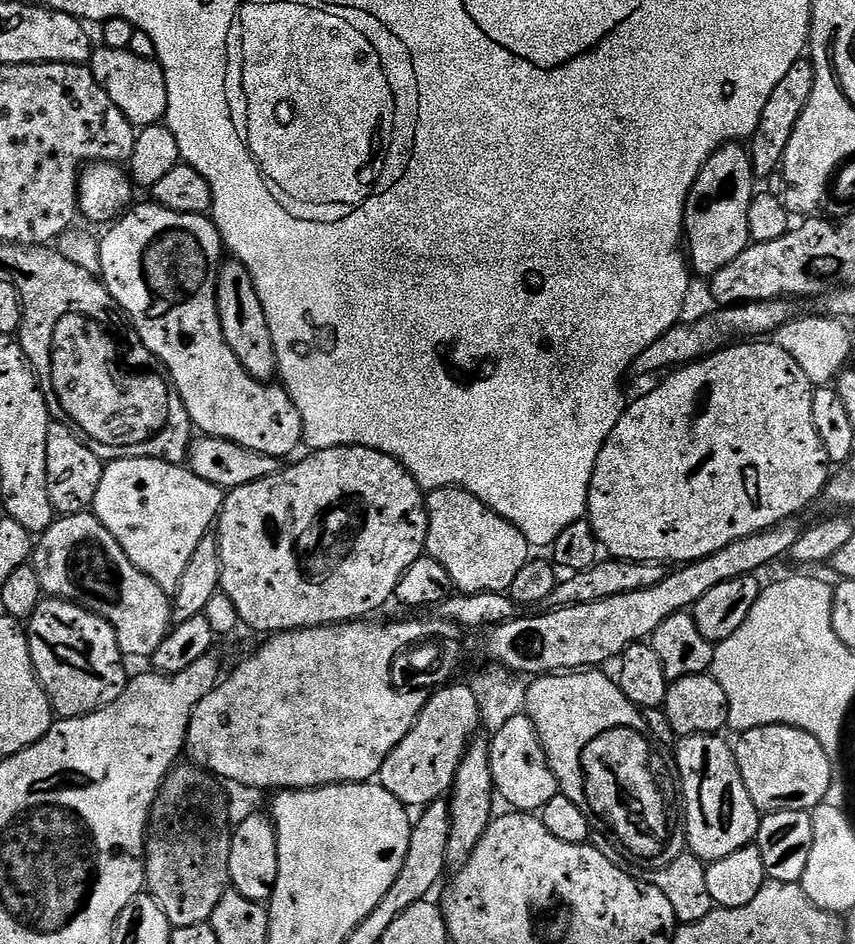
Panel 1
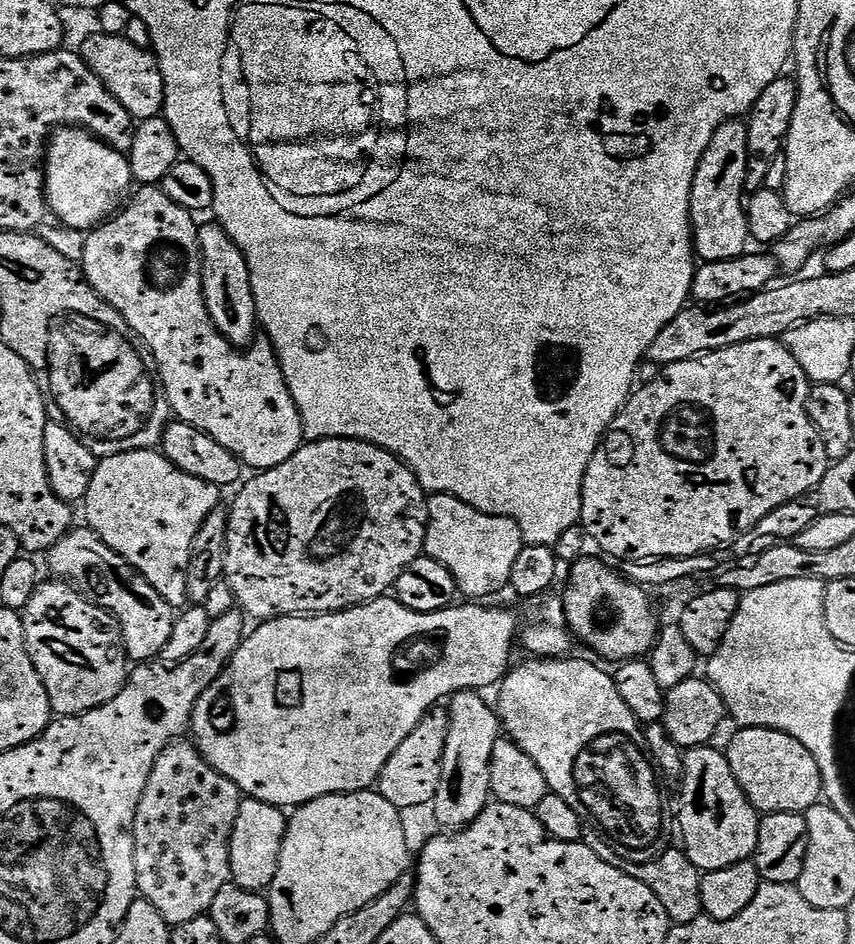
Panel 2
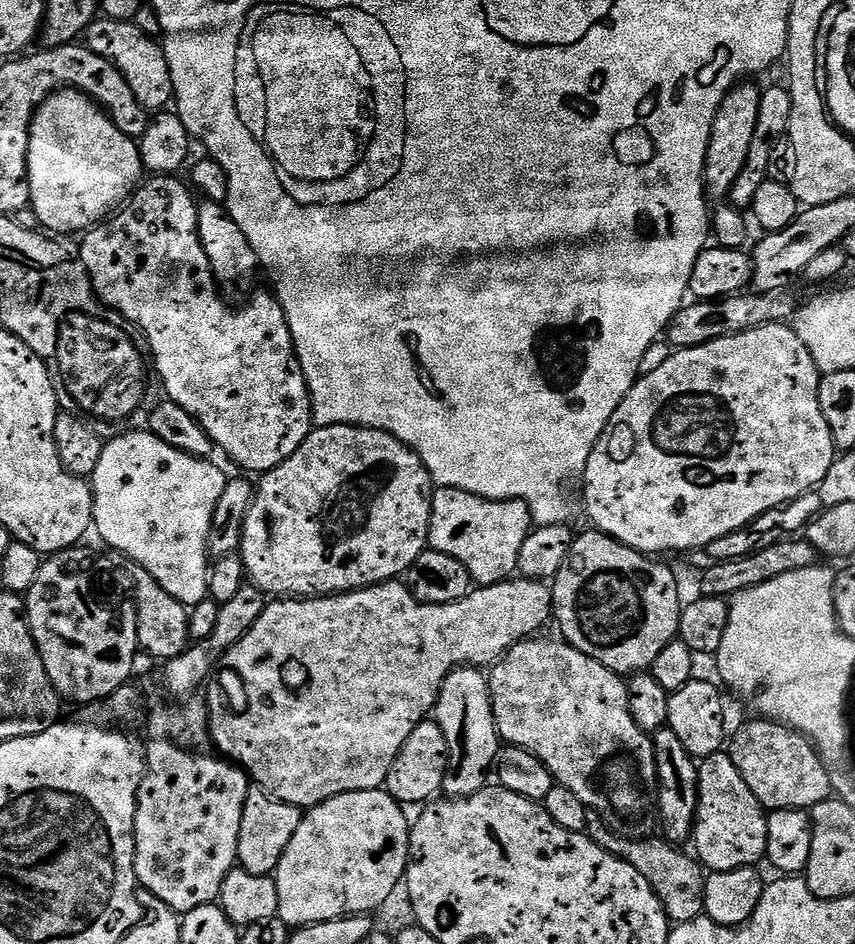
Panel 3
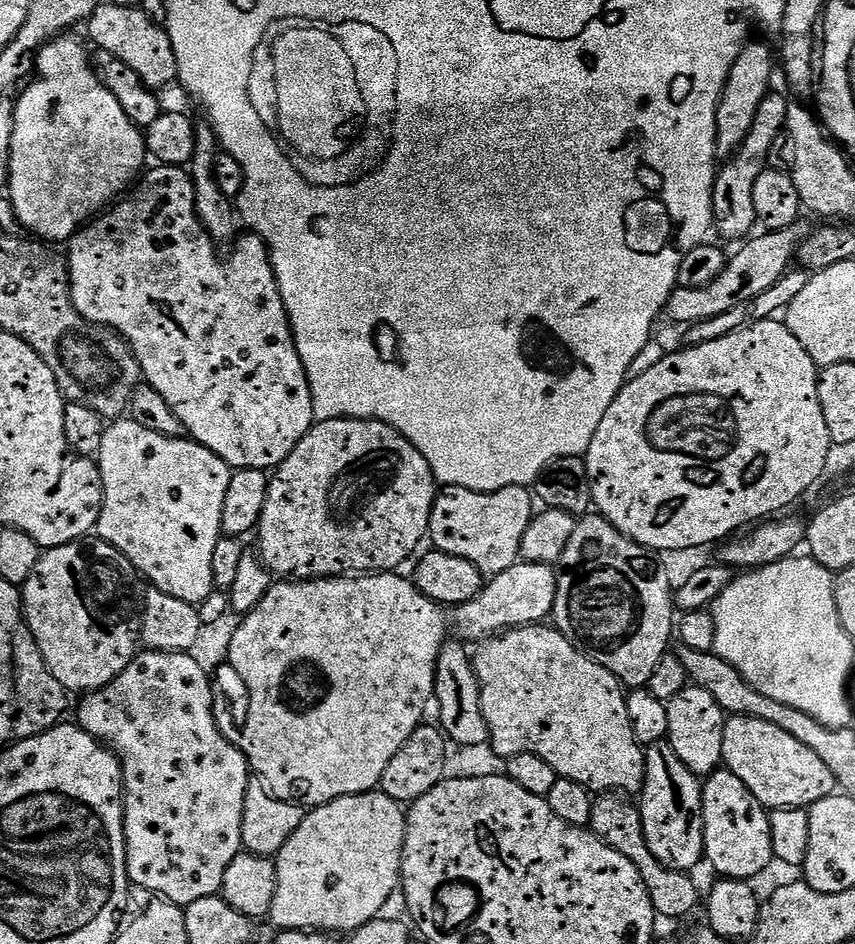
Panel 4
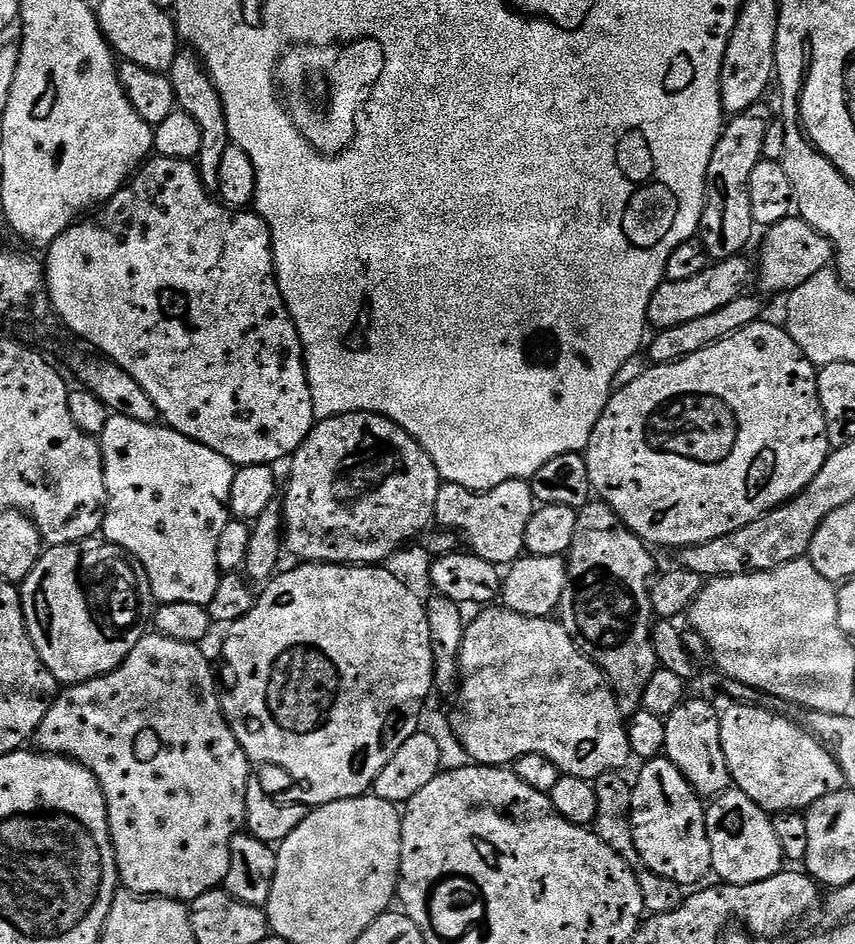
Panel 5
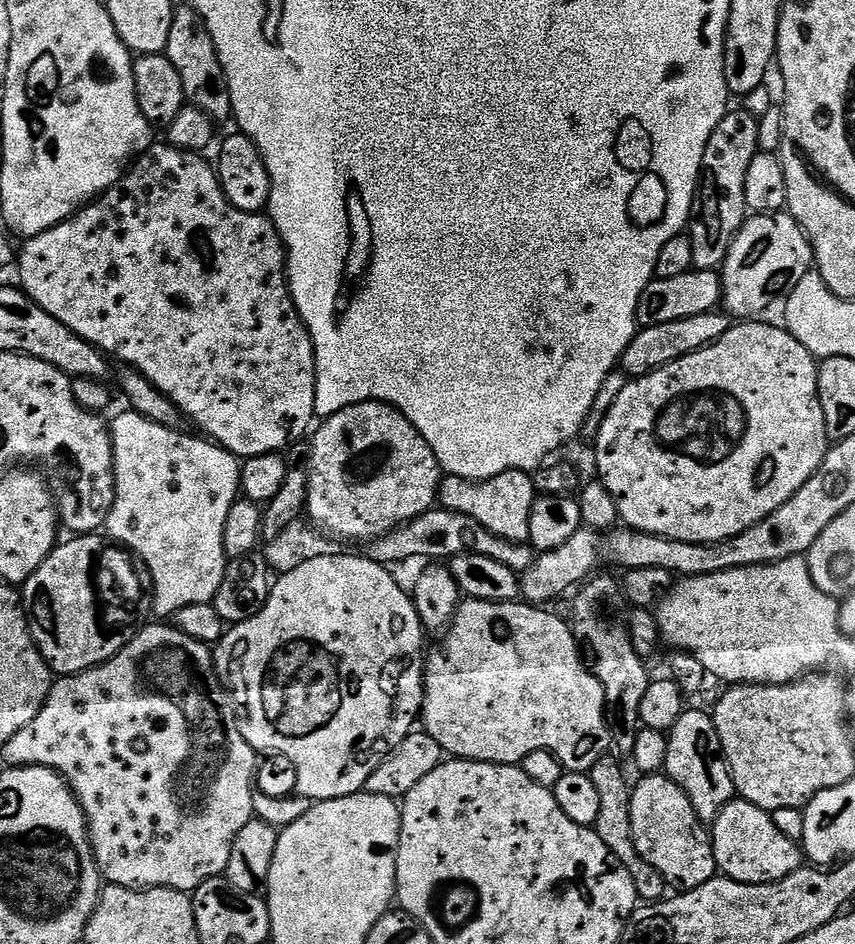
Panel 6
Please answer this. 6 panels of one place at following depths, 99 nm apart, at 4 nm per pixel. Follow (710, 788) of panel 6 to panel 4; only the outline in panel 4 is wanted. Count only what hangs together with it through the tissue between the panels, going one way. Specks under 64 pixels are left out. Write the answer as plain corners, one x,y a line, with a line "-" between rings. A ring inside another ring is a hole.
695,686
684,688
682,694
667,701
667,706
670,714
667,741
672,745
675,754
678,754
678,758
699,778
711,776
721,767
724,759
722,738
726,714
706,690

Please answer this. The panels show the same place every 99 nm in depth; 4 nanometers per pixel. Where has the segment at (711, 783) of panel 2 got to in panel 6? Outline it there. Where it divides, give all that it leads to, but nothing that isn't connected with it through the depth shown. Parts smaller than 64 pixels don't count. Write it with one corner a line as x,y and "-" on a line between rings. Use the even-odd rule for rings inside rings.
733,798
721,810
718,818
710,824
711,840
718,869
730,880
737,880
743,884
773,884
790,874
794,874
805,863
806,857
801,845
797,841
786,838
778,826
774,826
772,813
754,806
750,802

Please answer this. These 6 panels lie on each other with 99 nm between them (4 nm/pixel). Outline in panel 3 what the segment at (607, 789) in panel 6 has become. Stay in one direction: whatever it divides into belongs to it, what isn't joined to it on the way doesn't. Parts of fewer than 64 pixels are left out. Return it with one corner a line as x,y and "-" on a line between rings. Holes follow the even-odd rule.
595,814
589,815
586,835
598,846
602,846
602,850
606,850
619,860
624,860
630,866
634,866
634,870
638,870
638,874
642,874
642,878
646,878
646,882
650,882
654,894
662,902
664,912
673,925
685,924
704,915
706,872
695,855
687,856
682,850
683,847
669,843
664,838
627,840
624,836
611,832
606,821
601,820

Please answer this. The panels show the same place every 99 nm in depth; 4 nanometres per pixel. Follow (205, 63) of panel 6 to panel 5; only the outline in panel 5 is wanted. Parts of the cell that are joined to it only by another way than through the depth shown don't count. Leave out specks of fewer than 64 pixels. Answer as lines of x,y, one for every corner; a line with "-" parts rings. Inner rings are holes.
191,50
177,51
172,63
170,79
174,86
179,111
190,114
190,118
198,122
198,130
202,130
202,150
198,150
194,161
196,168
200,171
200,180
205,188
216,190
218,189
218,169
230,143
226,126
226,110
222,106
222,98
214,82
209,78
203,60

